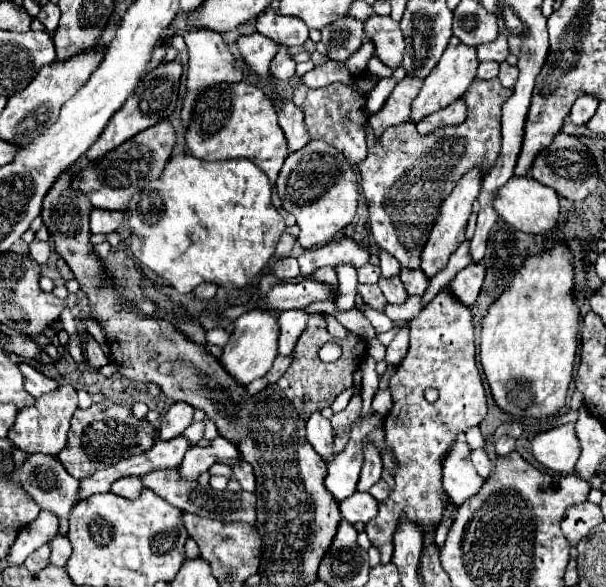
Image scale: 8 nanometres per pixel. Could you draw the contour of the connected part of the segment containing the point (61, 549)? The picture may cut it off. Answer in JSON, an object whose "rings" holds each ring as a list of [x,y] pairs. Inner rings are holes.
{"rings":[[[60,533],[48,543],[52,547],[52,555],[50,555],[50,563],[56,565],[56,567],[64,567],[70,553],[72,553],[72,547],[70,547],[70,541],[68,537],[62,537]]]}

